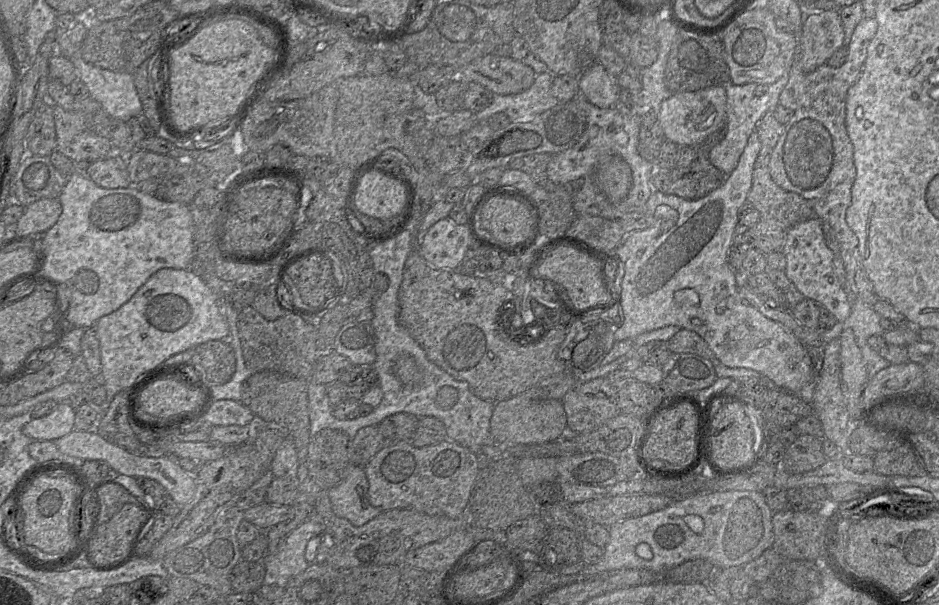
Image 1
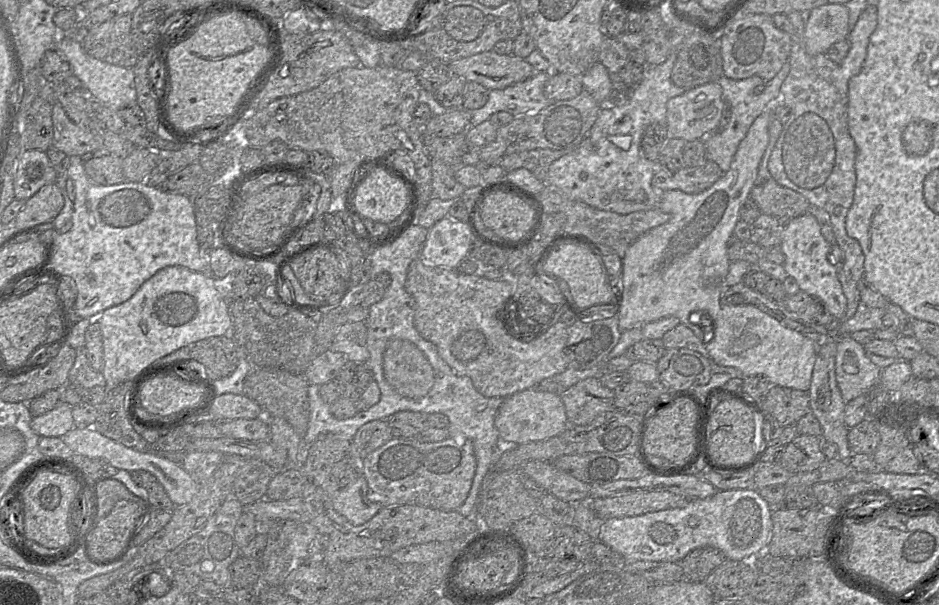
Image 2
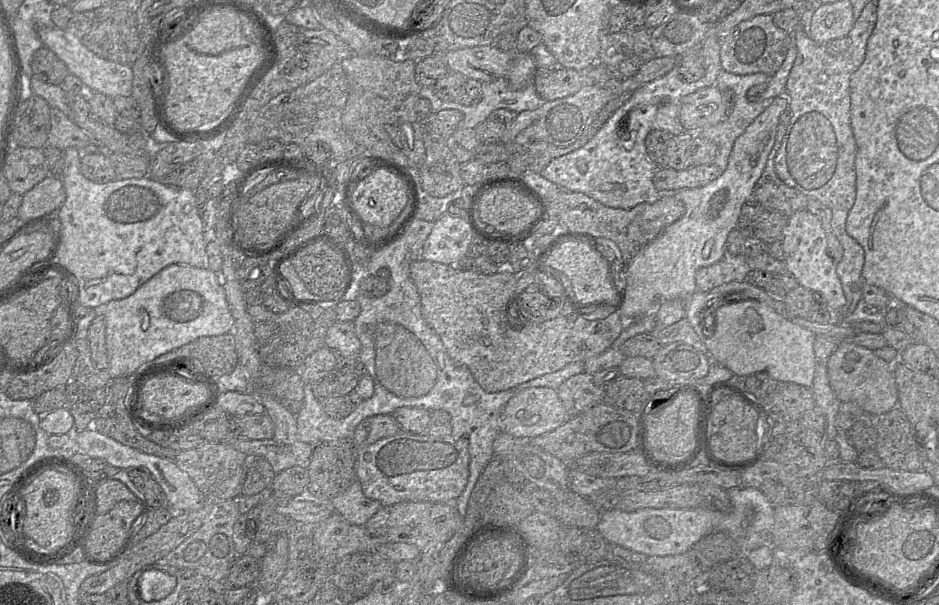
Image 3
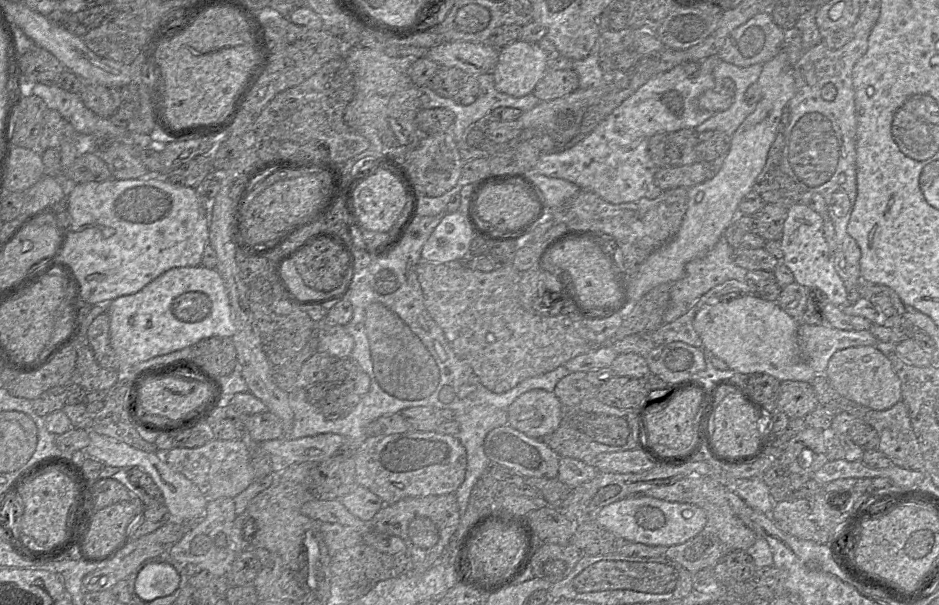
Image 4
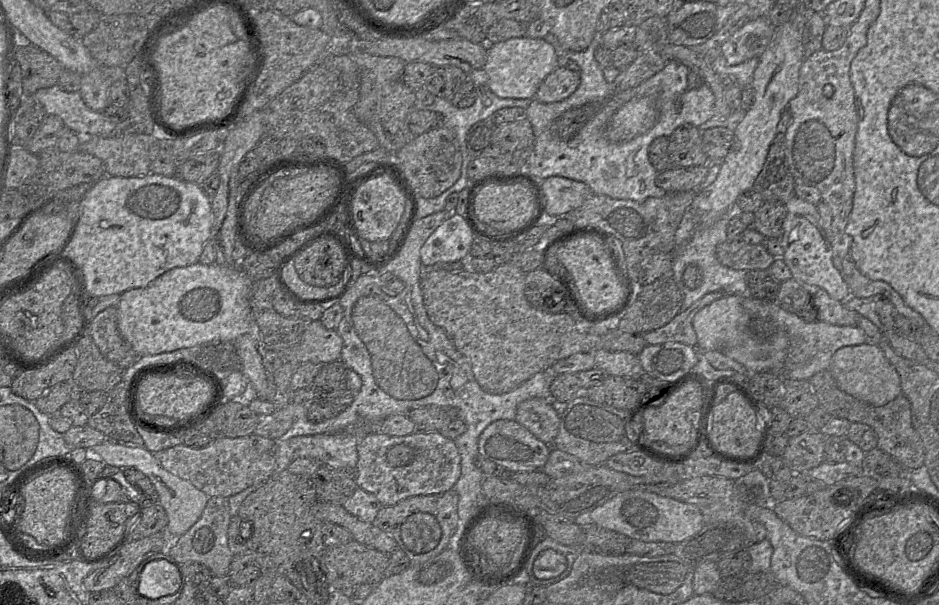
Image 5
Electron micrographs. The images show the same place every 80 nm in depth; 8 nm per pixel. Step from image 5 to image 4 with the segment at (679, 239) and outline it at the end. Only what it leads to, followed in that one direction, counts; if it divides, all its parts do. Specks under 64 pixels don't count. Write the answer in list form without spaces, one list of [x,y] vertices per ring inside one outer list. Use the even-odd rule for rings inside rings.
[[[724,235],[713,248],[704,256],[688,262],[685,266],[685,276],[672,283],[670,288],[670,304],[664,315],[664,323],[671,323],[687,313],[692,307],[699,310],[699,299],[713,287],[728,280],[745,281],[748,270],[742,268],[733,260],[734,248],[725,239]]]

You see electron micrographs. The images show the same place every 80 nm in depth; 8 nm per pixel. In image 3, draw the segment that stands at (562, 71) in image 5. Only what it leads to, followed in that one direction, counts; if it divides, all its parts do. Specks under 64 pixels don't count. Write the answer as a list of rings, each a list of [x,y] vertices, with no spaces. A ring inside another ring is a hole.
[[[569,68],[537,70],[534,87],[543,101],[564,98],[578,92],[584,85],[584,74]]]

